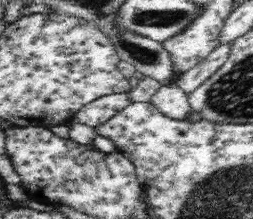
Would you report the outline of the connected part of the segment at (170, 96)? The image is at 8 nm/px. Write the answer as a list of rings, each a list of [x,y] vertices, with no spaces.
[[[176,83],[162,85],[151,97],[151,102],[170,119],[188,120],[192,113],[187,93]]]

